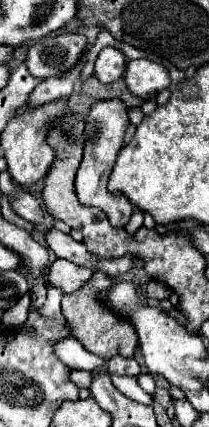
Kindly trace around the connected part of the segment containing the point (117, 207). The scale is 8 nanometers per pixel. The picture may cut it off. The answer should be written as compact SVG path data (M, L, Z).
M100 100L92 106L90 114L86 116L86 144L84 144L84 158L82 164L76 172L76 194L80 204L84 206L98 206L110 220L112 226L116 228L124 228L132 216L132 204L128 202L128 198L120 196L120 194L110 194L106 190L106 182L110 178L110 172L114 168L116 162L116 154L124 144L124 132L126 126L130 124L126 108L120 100Z

